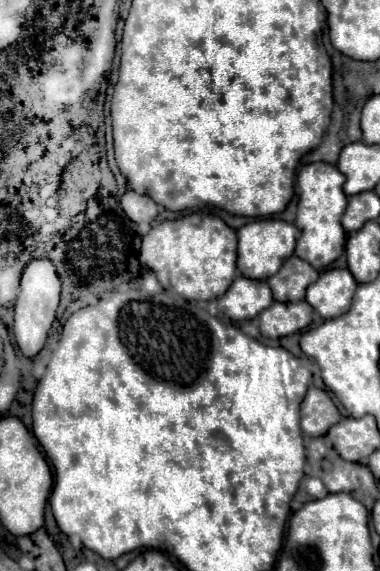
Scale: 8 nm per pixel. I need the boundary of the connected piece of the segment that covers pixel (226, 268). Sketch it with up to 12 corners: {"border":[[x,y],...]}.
{"border":[[192,212],[152,226],[140,264],[166,292],[220,298],[236,232]]}

